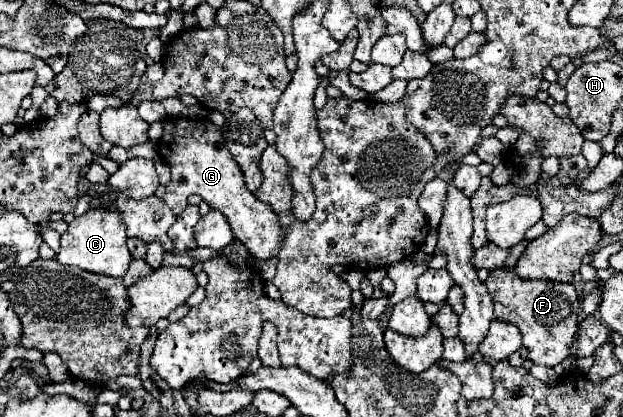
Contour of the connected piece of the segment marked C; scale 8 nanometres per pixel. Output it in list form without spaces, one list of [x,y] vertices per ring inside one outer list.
[[[90,209],[84,215],[76,217],[70,223],[68,231],[62,235],[62,247],[56,259],[62,265],[74,265],[90,273],[124,277],[132,257],[126,247],[126,225],[122,225],[122,217],[114,211],[104,209]]]

